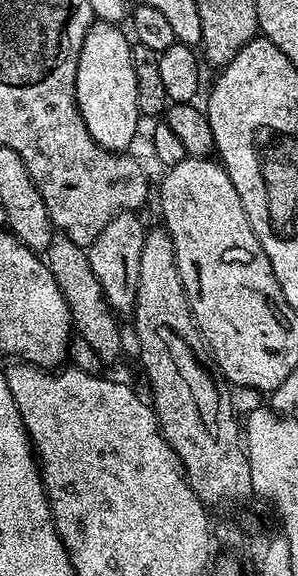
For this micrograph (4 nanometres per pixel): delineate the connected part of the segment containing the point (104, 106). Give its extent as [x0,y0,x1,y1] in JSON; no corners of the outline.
[74,21,140,151]

